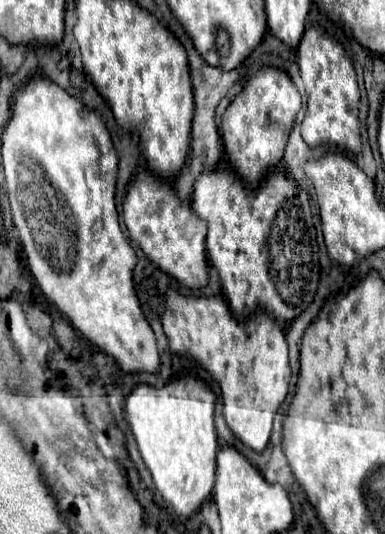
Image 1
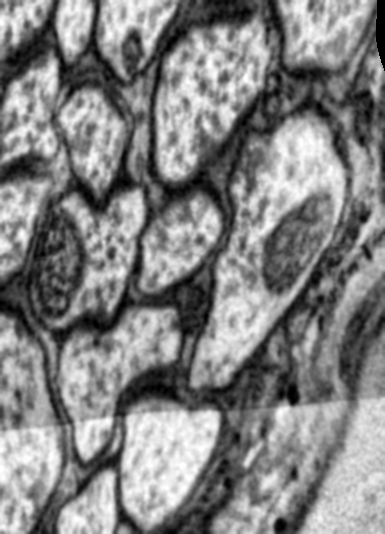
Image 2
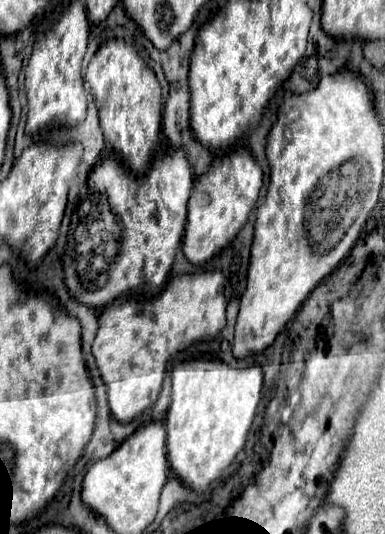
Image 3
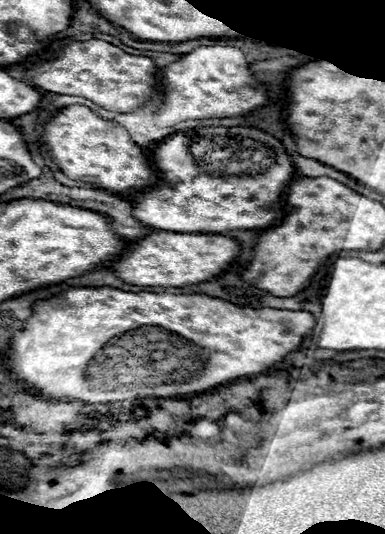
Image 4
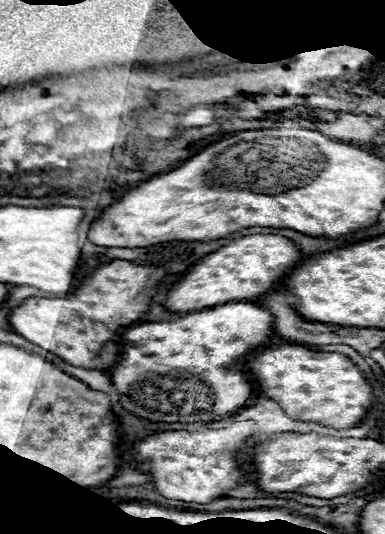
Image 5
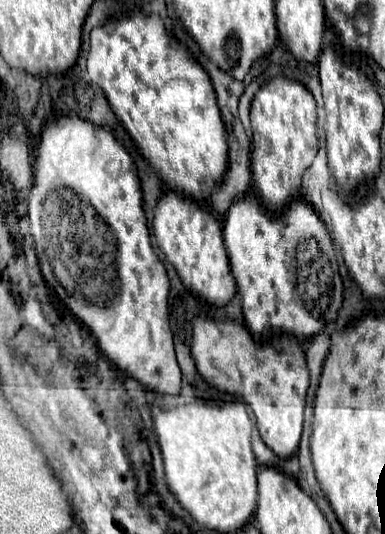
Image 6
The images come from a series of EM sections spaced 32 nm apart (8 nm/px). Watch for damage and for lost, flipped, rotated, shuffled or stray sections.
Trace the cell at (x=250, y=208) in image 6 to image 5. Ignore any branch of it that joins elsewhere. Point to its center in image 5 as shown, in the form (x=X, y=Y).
(x=197, y=349)

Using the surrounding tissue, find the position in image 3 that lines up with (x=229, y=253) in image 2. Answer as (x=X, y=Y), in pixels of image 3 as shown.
(x=268, y=209)

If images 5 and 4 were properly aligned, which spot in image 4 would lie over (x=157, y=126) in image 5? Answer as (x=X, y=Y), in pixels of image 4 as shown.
(x=237, y=429)

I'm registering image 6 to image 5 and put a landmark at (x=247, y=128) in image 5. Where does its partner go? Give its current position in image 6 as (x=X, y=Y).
(x=41, y=272)

